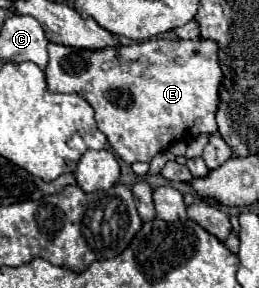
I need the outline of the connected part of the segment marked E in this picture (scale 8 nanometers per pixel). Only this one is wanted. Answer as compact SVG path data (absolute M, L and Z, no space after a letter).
M157 39L119 49L109 47L103 51L75 51L65 45L49 43L49 65L45 69L47 89L51 93L75 91L81 95L95 109L97 127L107 137L113 153L125 163L149 163L157 153L165 151L171 141L177 141L177 137L187 137L187 131L191 131L187 119L215 119L215 109L219 105L219 85L223 81L215 49L215 41L203 39Z

